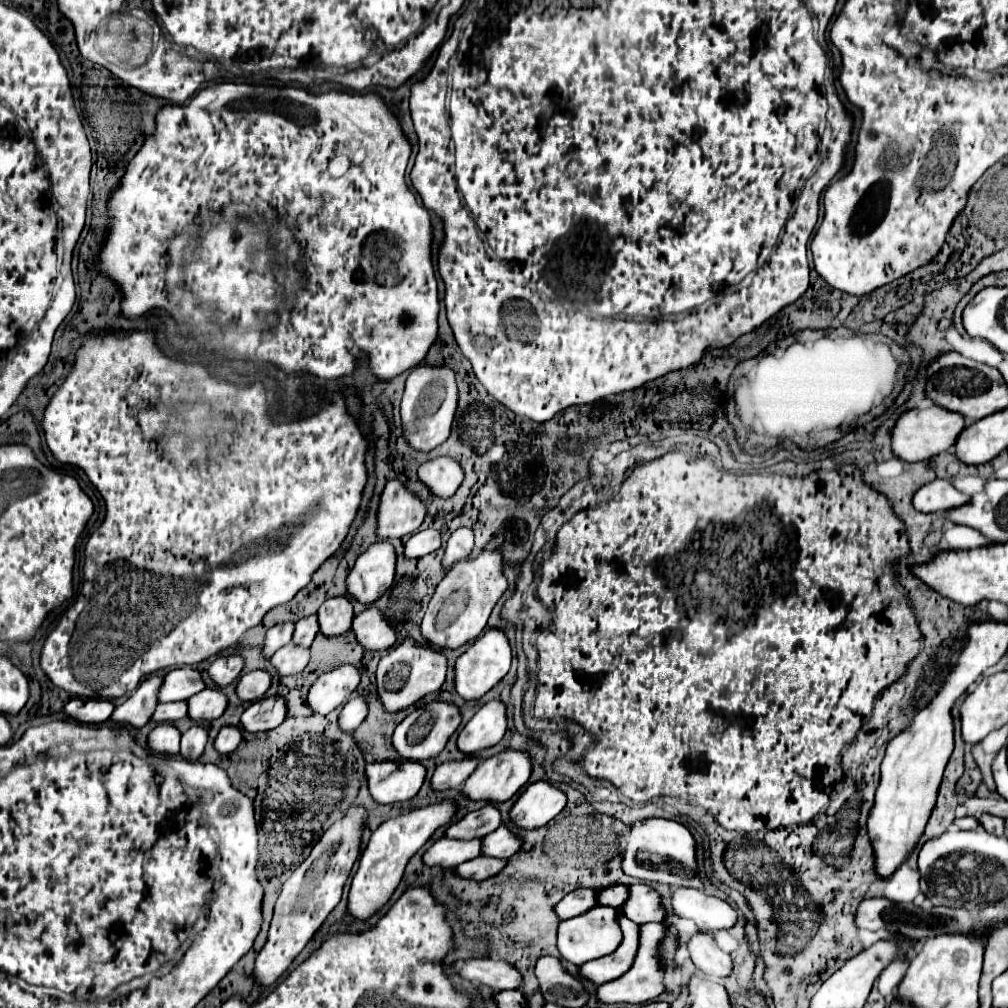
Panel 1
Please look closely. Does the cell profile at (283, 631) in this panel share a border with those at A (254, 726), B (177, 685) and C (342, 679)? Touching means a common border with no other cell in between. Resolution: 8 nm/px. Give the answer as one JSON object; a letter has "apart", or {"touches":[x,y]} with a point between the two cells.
{"A":"apart","B":"apart","C":"apart"}

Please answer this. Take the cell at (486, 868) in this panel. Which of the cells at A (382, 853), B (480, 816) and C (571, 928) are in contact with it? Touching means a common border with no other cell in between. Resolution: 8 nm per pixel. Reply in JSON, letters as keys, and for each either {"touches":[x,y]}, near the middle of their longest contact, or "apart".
{"A":"apart","B":"apart","C":"apart"}

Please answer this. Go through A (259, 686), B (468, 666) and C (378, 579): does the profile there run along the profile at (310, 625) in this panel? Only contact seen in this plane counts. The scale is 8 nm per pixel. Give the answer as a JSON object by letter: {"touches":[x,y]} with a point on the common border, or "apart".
{"A":"apart","B":"apart","C":"apart"}

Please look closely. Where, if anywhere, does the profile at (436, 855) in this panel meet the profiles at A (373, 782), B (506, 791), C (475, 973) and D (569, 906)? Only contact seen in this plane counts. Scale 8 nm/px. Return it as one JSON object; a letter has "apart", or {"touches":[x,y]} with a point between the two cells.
{"A":"apart","B":"apart","C":"apart","D":"apart"}

